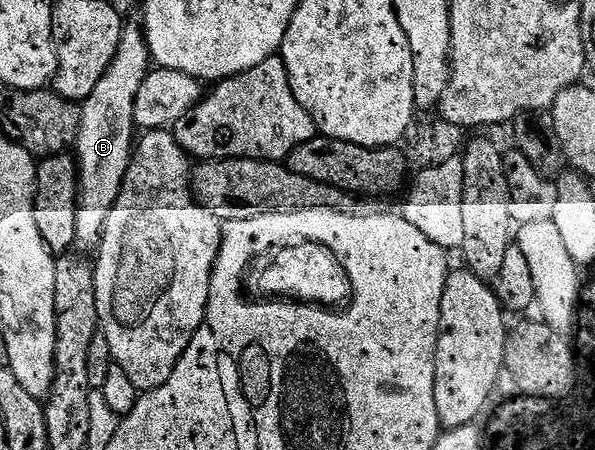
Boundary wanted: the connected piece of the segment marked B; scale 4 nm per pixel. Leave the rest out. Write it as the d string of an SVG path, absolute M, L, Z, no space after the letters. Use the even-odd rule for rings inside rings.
M126 26L121 32L119 53L115 53L115 61L103 73L103 81L95 85L91 97L80 104L81 128L75 144L75 158L79 164L79 206L77 209L77 241L78 252L96 252L101 243L101 235L107 225L107 217L121 195L121 187L125 184L125 174L129 161L135 150L135 101L139 97L139 87L149 76L151 56L149 42L145 39L144 30L140 26Z

